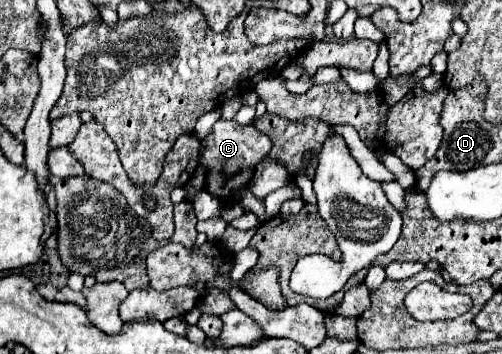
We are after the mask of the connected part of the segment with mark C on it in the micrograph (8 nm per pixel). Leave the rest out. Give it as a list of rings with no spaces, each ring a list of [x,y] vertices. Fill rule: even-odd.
[[[219,119],[213,127],[213,131],[201,141],[201,155],[199,161],[207,165],[205,175],[205,189],[219,197],[225,205],[231,203],[233,193],[241,187],[247,187],[247,183],[253,179],[253,167],[269,153],[271,141],[267,135],[259,133],[253,125],[237,125],[235,121]]]

